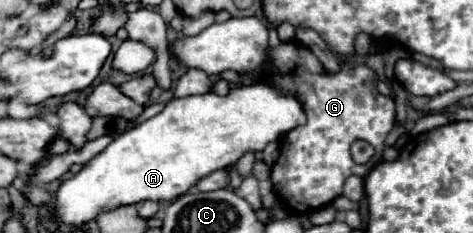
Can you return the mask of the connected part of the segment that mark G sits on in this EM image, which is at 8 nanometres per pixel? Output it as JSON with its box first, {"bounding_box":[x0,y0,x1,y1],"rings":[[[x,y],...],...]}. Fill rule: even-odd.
{"bounding_box":[268,43,396,213],"rings":[[[282,43],[276,49],[268,49],[268,55],[272,59],[272,83],[288,93],[294,93],[300,103],[304,105],[306,111],[306,125],[292,129],[280,143],[280,157],[272,167],[272,183],[274,189],[278,193],[278,197],[282,201],[286,201],[296,213],[304,213],[304,211],[314,211],[322,205],[332,203],[336,197],[342,195],[342,185],[350,175],[360,175],[366,177],[380,161],[382,161],[382,151],[384,151],[384,139],[386,135],[392,131],[394,123],[396,123],[396,103],[394,99],[386,99],[376,91],[376,83],[374,83],[374,71],[368,69],[366,65],[342,65],[342,71],[332,75],[328,71],[324,71],[322,63],[316,59],[316,55],[296,43]],[[354,141],[368,141],[376,153],[374,157],[366,163],[366,165],[358,165],[352,161],[350,157],[350,145]]]}

